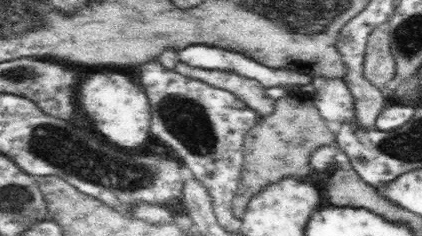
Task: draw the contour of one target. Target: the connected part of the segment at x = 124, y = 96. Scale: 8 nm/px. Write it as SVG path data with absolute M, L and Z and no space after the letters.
M97 72L89 74L81 84L77 92L81 110L87 118L93 120L95 130L103 134L107 140L115 142L123 148L139 150L143 142L149 138L149 124L151 124L151 112L145 108L145 96L141 88L125 74L119 72Z

